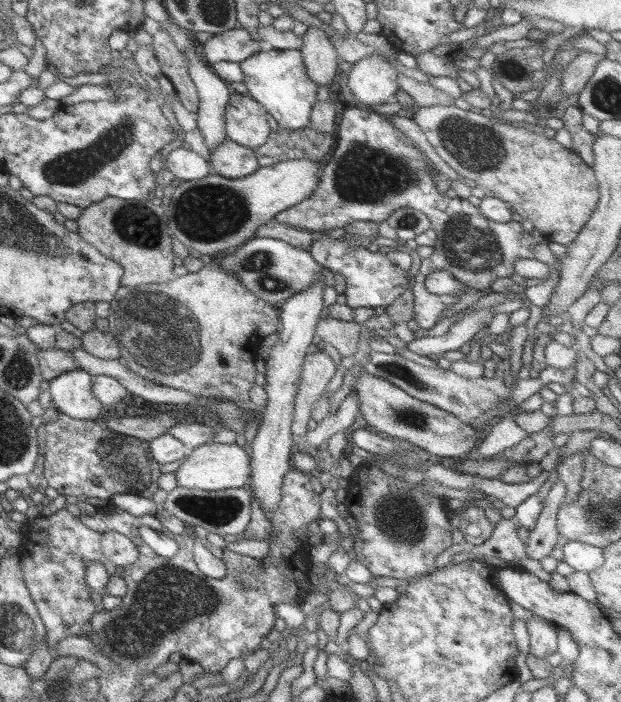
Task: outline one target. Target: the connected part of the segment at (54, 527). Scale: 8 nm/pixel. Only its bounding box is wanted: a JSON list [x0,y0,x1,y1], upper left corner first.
[17,508,139,653]

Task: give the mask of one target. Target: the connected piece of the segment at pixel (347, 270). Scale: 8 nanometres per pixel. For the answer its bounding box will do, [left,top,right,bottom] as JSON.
[309,236,410,309]

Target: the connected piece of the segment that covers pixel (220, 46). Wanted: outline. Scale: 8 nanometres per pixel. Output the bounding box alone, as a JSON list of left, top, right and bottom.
[204,28,260,66]

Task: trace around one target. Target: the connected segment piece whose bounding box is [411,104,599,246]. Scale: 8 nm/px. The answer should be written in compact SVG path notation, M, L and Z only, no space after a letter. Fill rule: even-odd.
M424 106L415 108L411 117L438 156L465 180L472 180L487 195L506 202L523 220L532 222L536 230L552 242L568 246L582 230L599 200L599 184L595 172L572 149L560 145L546 133L534 133L523 127L500 122L488 112L474 113L450 106Z

